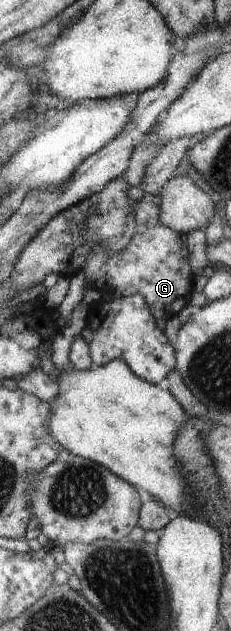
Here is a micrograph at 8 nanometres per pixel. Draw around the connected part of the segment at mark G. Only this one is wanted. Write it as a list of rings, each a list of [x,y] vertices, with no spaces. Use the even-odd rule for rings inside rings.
[[[149,194],[141,201],[134,202],[133,216],[136,229],[129,245],[113,255],[103,247],[92,249],[92,254],[82,269],[89,277],[89,281],[97,279],[99,275],[99,279],[103,279],[107,286],[115,289],[117,296],[126,298],[141,295],[155,321],[171,319],[189,304],[194,291],[195,276],[189,265],[188,234],[161,225],[159,205],[161,205],[159,196]]]

